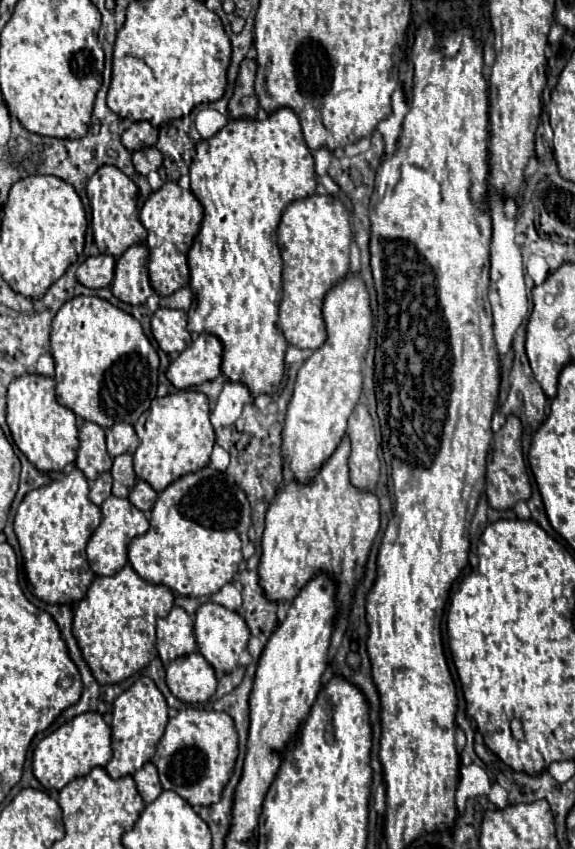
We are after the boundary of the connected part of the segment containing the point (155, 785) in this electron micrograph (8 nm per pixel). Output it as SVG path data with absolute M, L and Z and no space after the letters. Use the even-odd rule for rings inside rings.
M149 761L145 763L135 775L133 775L139 795L143 797L145 803L151 803L153 799L157 799L157 795L163 791L161 783L159 783L159 775L157 775L157 767Z

